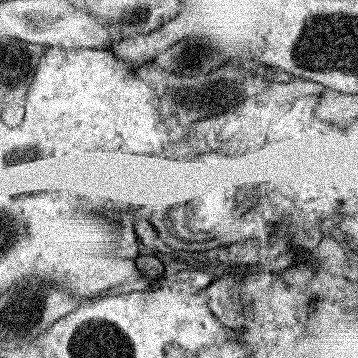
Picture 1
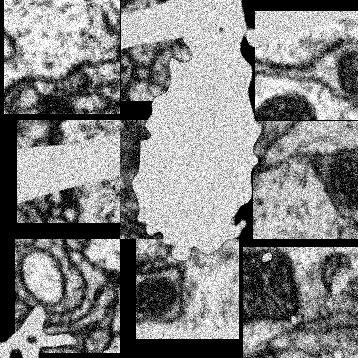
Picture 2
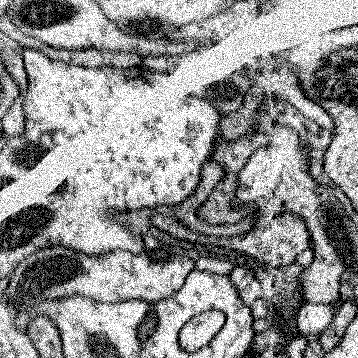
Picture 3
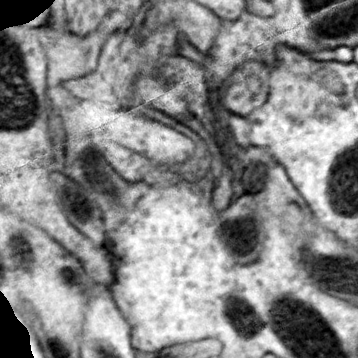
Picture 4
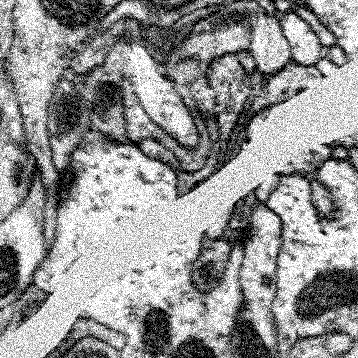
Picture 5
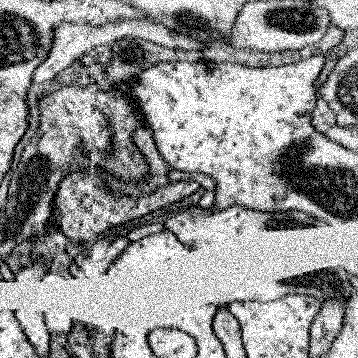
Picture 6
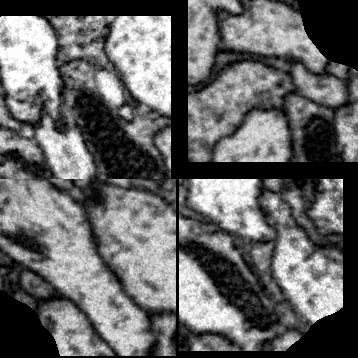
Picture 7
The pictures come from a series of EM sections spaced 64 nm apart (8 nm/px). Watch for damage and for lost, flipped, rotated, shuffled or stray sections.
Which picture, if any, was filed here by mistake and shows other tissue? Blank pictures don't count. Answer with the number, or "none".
7

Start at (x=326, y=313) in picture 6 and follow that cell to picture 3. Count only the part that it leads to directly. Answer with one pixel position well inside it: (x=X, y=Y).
(x=45, y=334)

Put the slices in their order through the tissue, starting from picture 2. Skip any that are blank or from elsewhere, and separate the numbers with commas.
2, 1, 4, 5, 3, 6

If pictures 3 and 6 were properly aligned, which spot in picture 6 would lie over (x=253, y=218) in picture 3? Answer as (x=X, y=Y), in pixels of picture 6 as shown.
(x=112, y=187)

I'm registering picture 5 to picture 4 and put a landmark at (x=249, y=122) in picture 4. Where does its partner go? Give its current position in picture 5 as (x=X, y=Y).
(x=281, y=190)

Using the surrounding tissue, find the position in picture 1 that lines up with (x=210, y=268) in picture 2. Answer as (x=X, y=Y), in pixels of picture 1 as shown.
(x=40, y=195)

